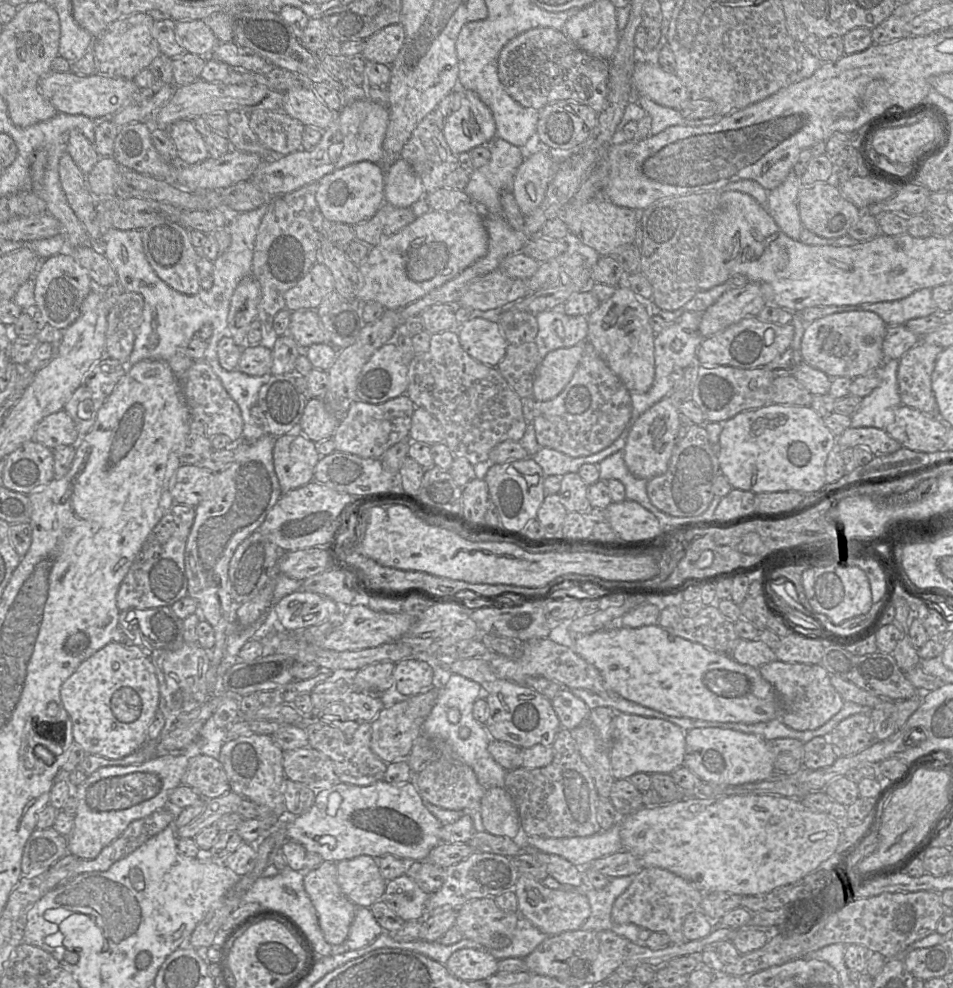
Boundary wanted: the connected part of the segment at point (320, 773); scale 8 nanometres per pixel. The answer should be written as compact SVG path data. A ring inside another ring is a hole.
M310 746L283 751L282 765L287 779L303 783L315 792L340 783L332 760Z

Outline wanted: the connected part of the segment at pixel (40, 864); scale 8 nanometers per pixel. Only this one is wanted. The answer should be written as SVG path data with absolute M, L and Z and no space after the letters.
M36 828L28 838L22 856L23 876L45 874L68 853L67 836L54 828Z

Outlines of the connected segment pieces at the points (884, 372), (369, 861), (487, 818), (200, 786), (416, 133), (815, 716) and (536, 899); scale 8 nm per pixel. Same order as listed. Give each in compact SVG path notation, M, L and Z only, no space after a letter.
M886 360L878 368L880 384L862 398L858 410L851 416L851 427L873 427L885 430L902 405L898 390L897 371L899 360Z
M368 855L341 860L336 863L337 881L342 893L356 906L370 908L384 895L387 881L382 877L377 859Z
M504 787L487 789L480 806L485 831L519 841L522 829L518 810L513 798Z
M203 754L189 759L181 784L191 787L204 799L217 798L231 790L222 763Z
M437 110L427 114L413 130L411 137L404 145L400 157L403 158L418 174L426 194L441 188L464 190L469 183L470 175L463 169L458 156L453 154L444 137L446 119Z
M776 660L758 670L779 696L779 718L794 730L815 730L827 723L843 707L844 700L832 686L830 674L820 664L785 663Z
M520 874L514 892L518 899L520 917L529 920L533 926L548 937L567 931L580 930L590 916L590 904L586 896L577 892L547 888L542 885L541 881L529 874Z

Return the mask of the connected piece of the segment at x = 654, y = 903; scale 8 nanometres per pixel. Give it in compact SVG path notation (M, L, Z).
M642 868L614 901L611 919L616 924L635 924L652 932L665 932L671 943L687 941L683 934L686 916L699 909L704 893L684 878L662 868Z

